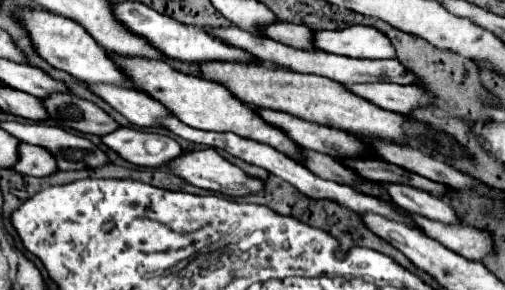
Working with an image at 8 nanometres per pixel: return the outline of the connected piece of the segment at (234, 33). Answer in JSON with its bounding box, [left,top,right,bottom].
[208,27,422,85]

